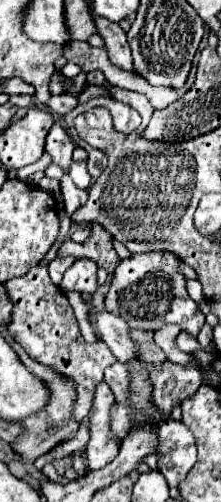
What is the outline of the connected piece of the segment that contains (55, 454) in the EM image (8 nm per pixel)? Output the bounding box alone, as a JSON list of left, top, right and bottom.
[34,415,89,470]

